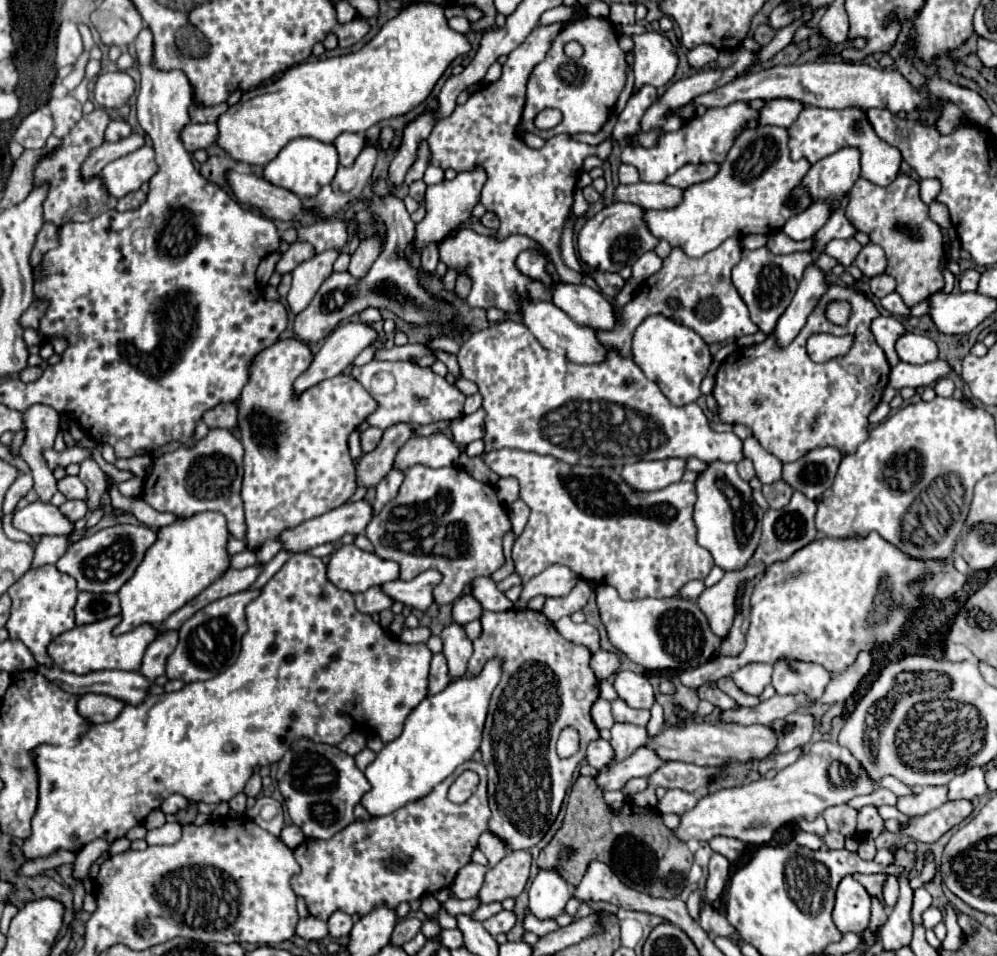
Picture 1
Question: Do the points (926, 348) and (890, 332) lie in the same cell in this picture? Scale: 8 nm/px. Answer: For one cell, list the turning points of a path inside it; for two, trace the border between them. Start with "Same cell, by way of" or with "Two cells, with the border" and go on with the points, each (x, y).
Two cells, with the border (901, 360), (896, 353), (896, 341), (908, 331)

